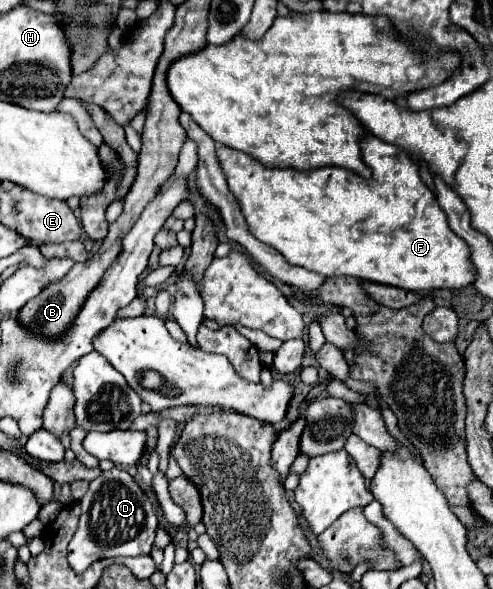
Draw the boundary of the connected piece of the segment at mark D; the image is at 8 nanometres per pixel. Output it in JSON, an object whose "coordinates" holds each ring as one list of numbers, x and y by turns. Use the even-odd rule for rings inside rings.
{"coordinates":[[113,468,95,478,83,496,81,518,75,538,69,542,69,564,75,572,85,572,95,560,109,556,147,556,157,532,157,512,151,498,121,468]]}

